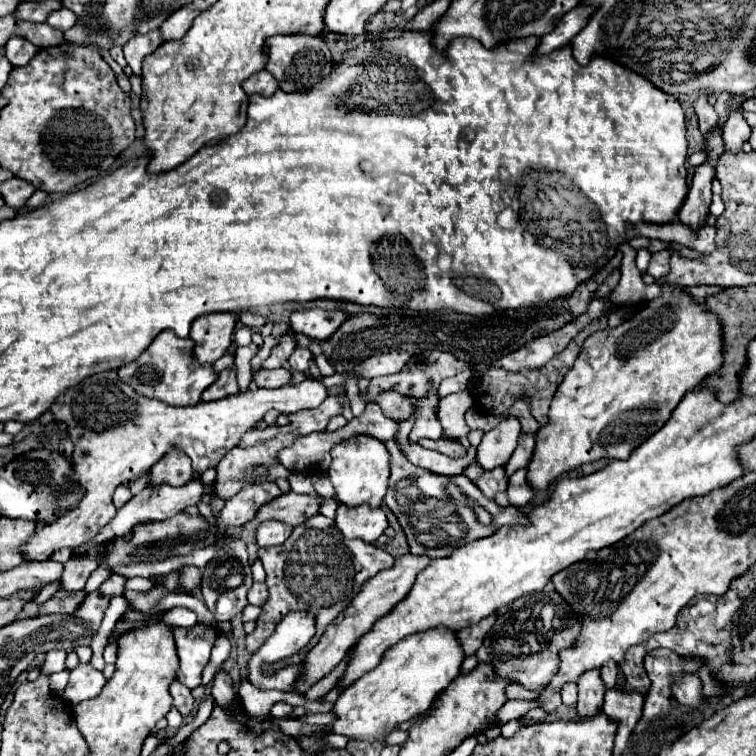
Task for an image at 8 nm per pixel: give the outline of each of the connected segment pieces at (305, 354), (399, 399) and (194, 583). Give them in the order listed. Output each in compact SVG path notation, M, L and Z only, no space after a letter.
M297 346L293 350L293 354L289 356L289 364L293 370L301 370L301 372L307 372L309 370L309 360L313 358L313 354L309 352L309 348L303 348L303 346Z
M387 390L387 392L381 392L377 398L375 398L375 404L381 406L383 414L391 420L407 420L411 416L411 400L407 396L401 396L393 390Z
M185 566L181 570L181 588L191 594L197 586L199 586L199 580L201 580L201 570L195 568L195 566Z

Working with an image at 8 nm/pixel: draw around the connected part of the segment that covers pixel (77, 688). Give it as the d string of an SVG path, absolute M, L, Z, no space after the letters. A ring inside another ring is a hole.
M79 664L69 674L69 684L67 684L65 692L63 692L63 700L69 706L75 706L77 702L95 698L103 690L105 682L107 680L101 674L101 670L97 670L91 664Z

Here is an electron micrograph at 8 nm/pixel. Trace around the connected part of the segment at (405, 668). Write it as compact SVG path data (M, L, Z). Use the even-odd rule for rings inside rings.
M437 626L401 640L385 652L385 658L377 668L369 670L341 692L333 708L339 718L333 722L333 732L345 734L353 740L383 740L397 724L421 716L435 696L459 676L463 660L465 652L461 642L457 640L455 630L449 630L447 626Z

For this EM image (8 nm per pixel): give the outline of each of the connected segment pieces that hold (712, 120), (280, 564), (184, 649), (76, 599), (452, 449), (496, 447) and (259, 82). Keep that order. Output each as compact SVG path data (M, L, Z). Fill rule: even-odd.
M701 94L701 96L693 102L693 106L695 106L695 114L697 114L697 118L699 118L699 130L701 130L701 134L707 134L713 126L717 126L719 116L717 116L715 108L709 104L709 98L707 98L705 94Z
M321 514L295 526L291 538L287 538L287 542L283 542L281 546L259 548L259 556L267 572L265 584L269 596L261 606L263 612L257 618L257 628L247 636L249 654L259 650L259 646L273 634L277 622L281 622L281 618L291 610L307 610L315 614L317 618L317 634L313 638L315 644L319 636L325 632L325 628L351 604L355 594L361 590L361 584L365 584L377 572L391 568L395 562L391 554L373 544L367 544L363 540L345 540L343 534L337 530L335 522ZM271 574L287 574L287 576L281 580L283 584L277 584L277 588L271 590ZM315 574L337 574L337 582L323 580L323 576L319 578Z
M195 624L191 628L173 628L179 670L177 680L187 688L197 688L201 684L201 672L209 662L217 630L205 624Z
M59 590L55 596L51 596L47 602L39 606L39 614L73 614L81 606L85 596L87 596L85 590L79 592Z
M421 438L419 442L423 448L429 448L429 450L437 450L449 458L463 458L465 456L465 448L461 446L461 442L453 442L449 438L439 438L439 440L429 440L429 438Z
M507 416L505 420L501 420L501 424L497 428L489 430L483 436L483 440L479 444L479 452L477 452L477 462L485 470L505 466L505 462L511 458L513 450L517 448L519 434L521 434L519 418Z
M261 70L261 72L253 74L251 78L247 78L247 80L243 82L243 90L245 90L247 94L271 96L271 94L275 94L275 90L277 90L277 88L279 88L277 80L275 80L275 78L273 78L273 74L271 74L271 72L267 72L267 70Z

